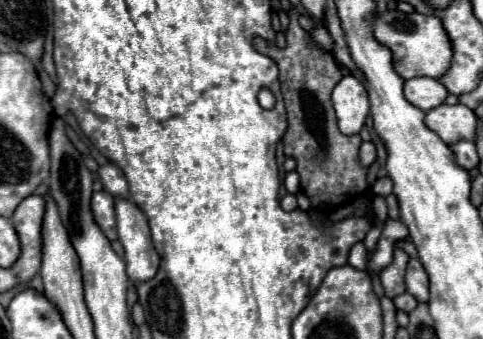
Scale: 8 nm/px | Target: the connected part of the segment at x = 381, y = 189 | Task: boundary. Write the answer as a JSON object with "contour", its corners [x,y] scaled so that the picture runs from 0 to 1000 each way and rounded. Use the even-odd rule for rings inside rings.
{"contour":[[[789,522],[789,528],[781,528],[776,540],[772,540],[772,569],[776,575],[789,575],[789,581],[801,581],[810,563],[814,563],[814,534],[805,528],[805,522]]]}

